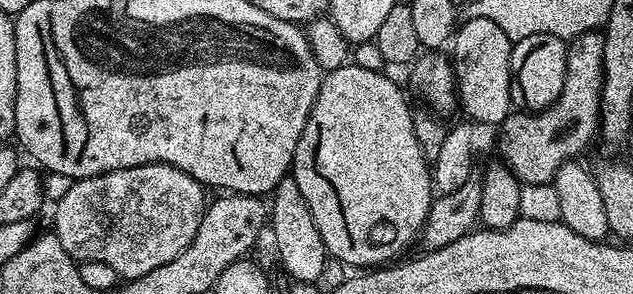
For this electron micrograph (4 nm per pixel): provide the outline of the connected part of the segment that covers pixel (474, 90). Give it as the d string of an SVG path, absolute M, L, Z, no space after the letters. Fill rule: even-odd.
M470 16L459 25L452 39L456 98L460 110L474 122L497 127L512 112L510 100L510 52L512 39L492 20Z

